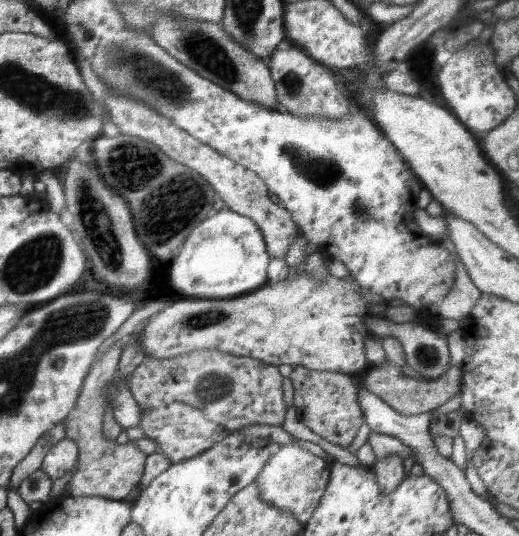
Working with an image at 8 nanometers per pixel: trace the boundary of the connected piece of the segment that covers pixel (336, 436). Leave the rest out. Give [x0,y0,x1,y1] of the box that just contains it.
[290,365,363,448]

